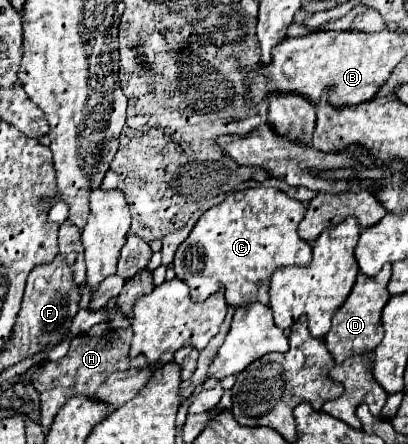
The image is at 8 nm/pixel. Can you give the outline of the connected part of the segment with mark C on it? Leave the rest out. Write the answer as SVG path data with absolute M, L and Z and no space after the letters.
M273 187L265 189L247 189L245 197L241 201L235 201L235 197L227 197L223 203L211 207L205 211L197 225L193 227L191 235L179 245L179 251L175 253L175 273L181 281L185 281L191 289L193 301L205 301L209 295L219 291L221 287L227 289L227 303L233 307L243 307L255 301L269 303L269 281L273 271L287 265L309 265L311 263L311 245L297 235L297 225L305 217L305 207L301 201L291 199L283 191L277 191Z

